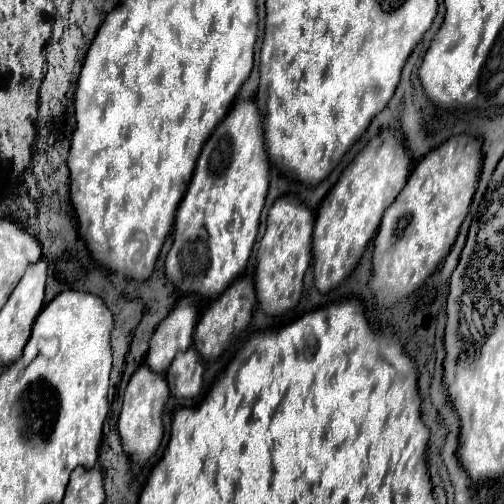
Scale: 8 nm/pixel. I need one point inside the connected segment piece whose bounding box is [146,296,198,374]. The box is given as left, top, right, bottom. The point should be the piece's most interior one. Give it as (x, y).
(174, 334)

